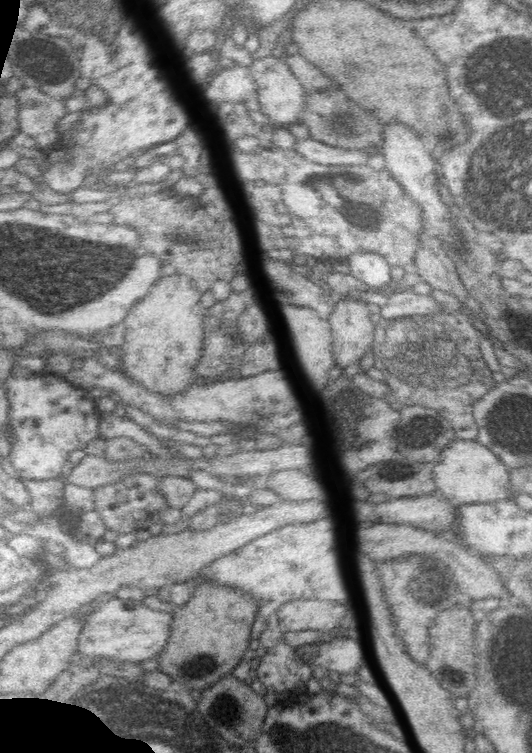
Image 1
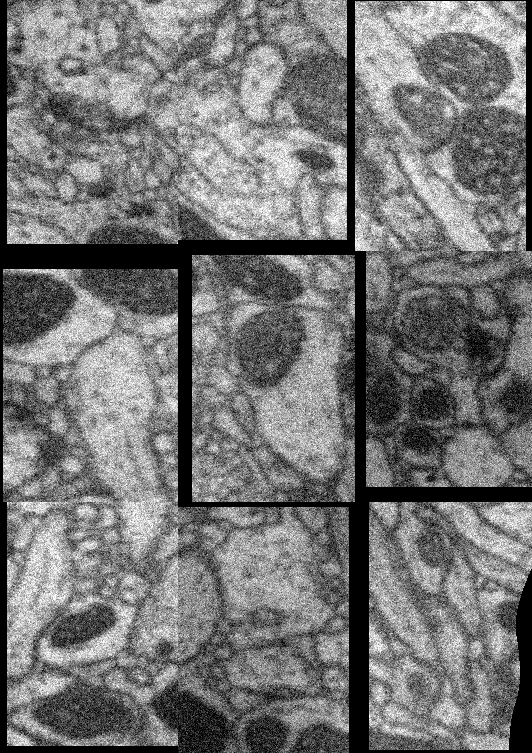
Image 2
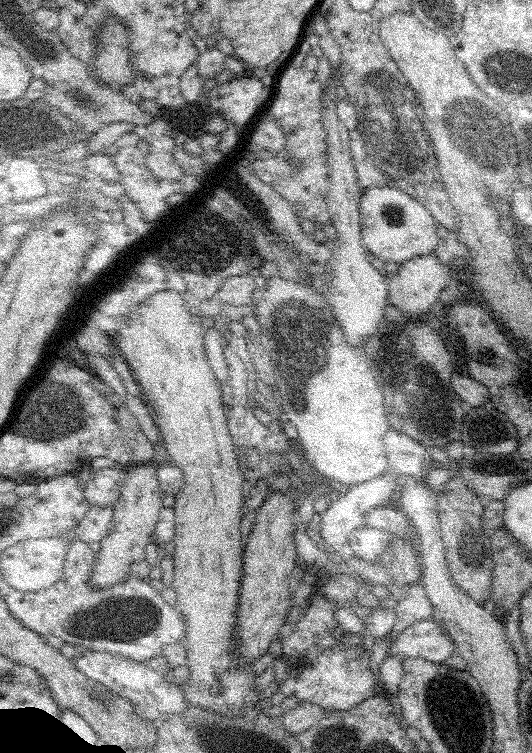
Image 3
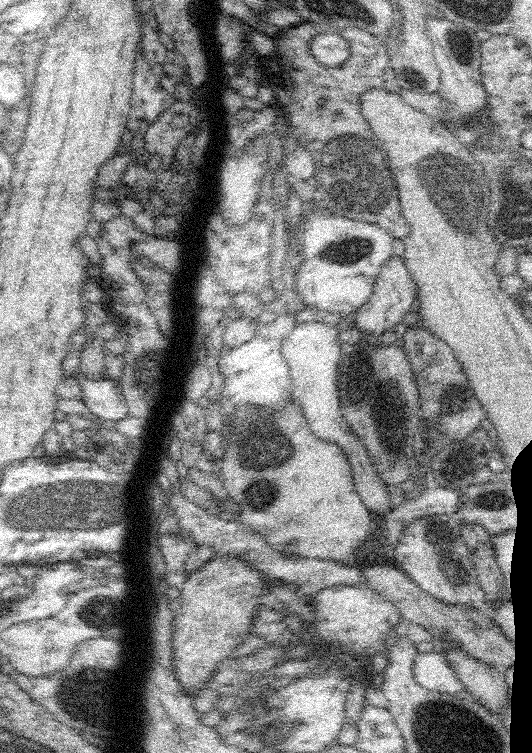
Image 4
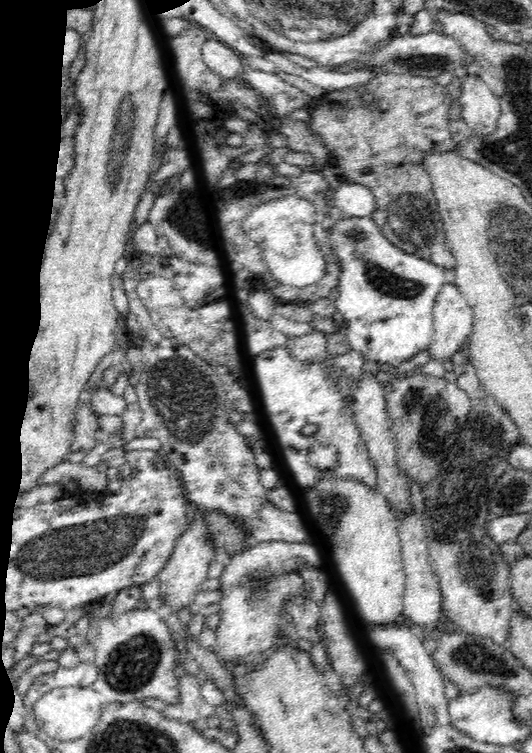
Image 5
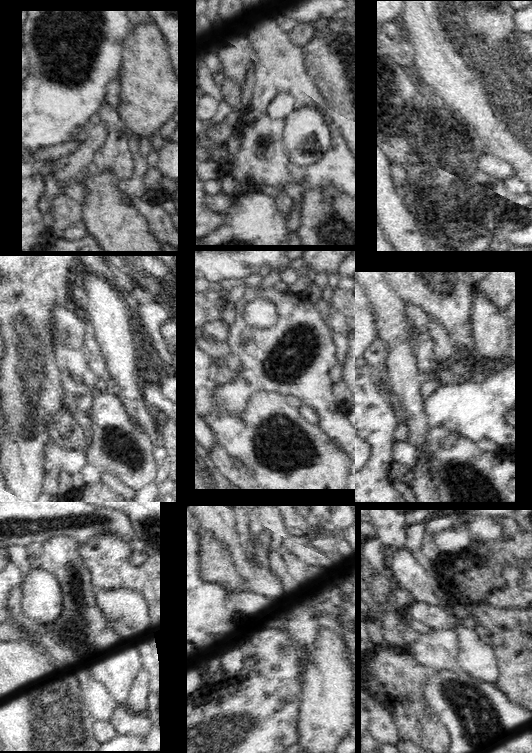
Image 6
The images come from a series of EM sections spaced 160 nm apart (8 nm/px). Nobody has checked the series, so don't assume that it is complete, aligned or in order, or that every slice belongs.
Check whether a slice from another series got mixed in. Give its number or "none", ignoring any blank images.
none

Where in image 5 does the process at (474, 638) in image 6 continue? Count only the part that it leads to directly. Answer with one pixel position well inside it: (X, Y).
(355, 199)

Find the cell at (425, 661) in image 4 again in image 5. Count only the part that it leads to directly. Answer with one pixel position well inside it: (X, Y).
(487, 715)

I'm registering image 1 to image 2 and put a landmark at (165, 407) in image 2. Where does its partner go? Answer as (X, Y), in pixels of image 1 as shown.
(220, 373)

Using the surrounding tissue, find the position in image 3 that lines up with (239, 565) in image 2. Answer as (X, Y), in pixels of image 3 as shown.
(300, 559)

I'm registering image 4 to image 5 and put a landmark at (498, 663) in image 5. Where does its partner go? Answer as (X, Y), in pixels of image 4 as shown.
(472, 618)

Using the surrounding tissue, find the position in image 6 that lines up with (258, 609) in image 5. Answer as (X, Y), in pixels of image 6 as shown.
(62, 68)

